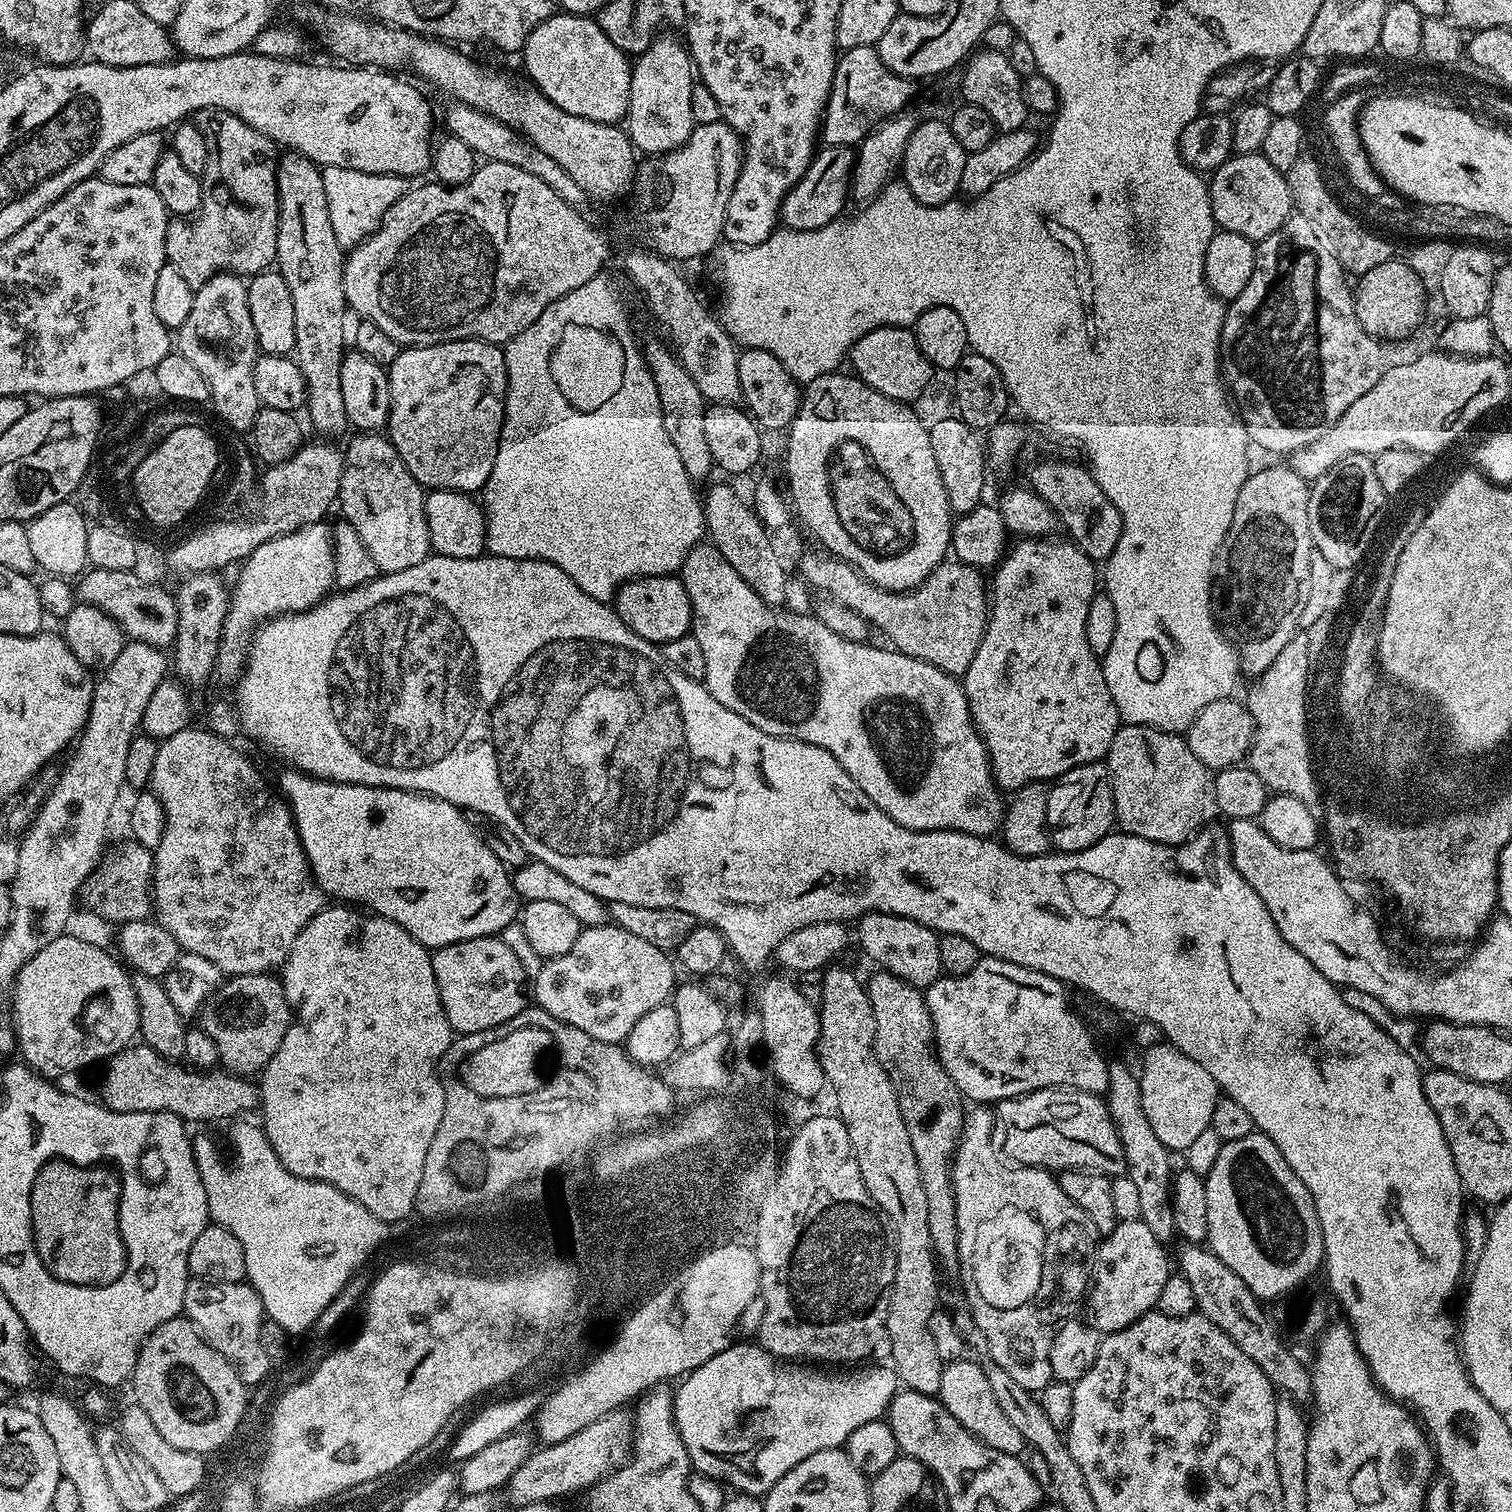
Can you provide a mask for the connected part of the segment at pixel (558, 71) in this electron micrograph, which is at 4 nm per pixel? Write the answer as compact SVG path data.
M591 15L550 17L529 34L522 49L523 56L527 79L550 102L566 110L566 114L614 125L627 117L632 64L625 52L610 42Z

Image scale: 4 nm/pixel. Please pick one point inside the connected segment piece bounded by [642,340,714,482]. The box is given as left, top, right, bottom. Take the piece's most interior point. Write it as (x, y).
(684, 410)

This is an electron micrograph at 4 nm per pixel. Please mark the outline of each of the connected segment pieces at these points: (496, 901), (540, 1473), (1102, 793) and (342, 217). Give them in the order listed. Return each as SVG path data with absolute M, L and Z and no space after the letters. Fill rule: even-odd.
M288 770L288 773L280 780L279 791L282 793L285 800L290 802L292 809L292 817L296 820L296 829L300 835L300 841L304 847L304 853L308 859L308 867L312 870L312 878L319 884L320 889L324 891L329 897L337 896L337 901L351 902L356 906L364 906L360 904L369 904L371 911L377 916L385 916L387 920L393 920L398 926L402 926L407 930L419 944L423 944L425 948L429 950L435 950L438 948L444 948L448 944L457 944L463 940L469 940L470 938L478 938L479 936L494 936L503 933L503 928L513 927L514 921L518 916L518 897L514 889L512 889L512 878L509 869L504 867L504 864L498 858L494 858L494 853L490 851L490 846L486 846L486 842L482 842L482 838L478 835L470 826L467 815L456 805L450 803L449 800L439 800L437 796L426 796L423 792L407 792L404 788L375 788L374 786L366 786L365 784L334 784L330 780L317 780L308 775L307 772L297 772L295 770Z
M617 1410L608 1412L590 1426L578 1430L578 1434L562 1442L537 1447L528 1455L526 1462L518 1466L518 1470L506 1485L509 1505L515 1509L518 1506L547 1504L556 1502L559 1496L566 1496L570 1492L578 1494L590 1488L627 1461L633 1431L633 1413L628 1410Z
M1107 763L1083 764L1070 770L1065 776L1059 777L1048 788L1048 827L1050 829L1050 844L1056 852L1081 852L1094 846L1113 831L1116 824L1114 810L1114 794L1112 780L1108 776Z
M327 166L323 173L330 226L334 226L334 234L346 250L355 248L372 235L379 228L384 215L410 190L409 181L402 176L366 174L362 170L342 166Z

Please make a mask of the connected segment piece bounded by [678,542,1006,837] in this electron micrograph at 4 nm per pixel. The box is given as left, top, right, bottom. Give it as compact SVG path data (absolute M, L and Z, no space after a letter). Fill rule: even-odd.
M711 542L695 544L690 554L684 559L684 564L678 569L680 580L686 586L686 594L690 594L692 603L692 627L690 634L698 638L702 646L702 655L706 658L706 674L703 683L708 693L722 706L734 710L746 722L758 726L758 730L766 730L771 736L782 736L785 740L801 740L807 744L818 746L826 750L846 770L846 774L894 822L906 826L915 832L933 832L934 830L950 830L951 832L965 832L971 836L987 836L1001 831L1004 823L1004 810L1006 800L1001 789L996 787L996 779L992 776L992 765L988 763L988 751L984 748L982 738L976 733L976 727L972 721L972 715L968 709L968 699L964 696L961 681L955 676L947 676L942 670L922 662L918 658L910 658L906 654L893 650L891 647L875 648L872 642L860 643L847 641L844 637L834 634L833 630L824 626L814 614L799 616L796 612L780 613L773 605L762 602L758 594L746 582L726 558L717 550Z

